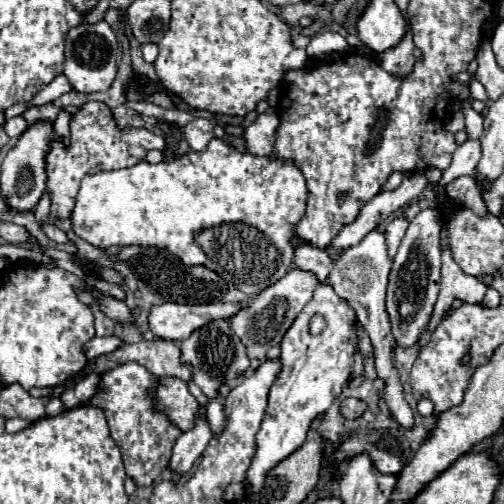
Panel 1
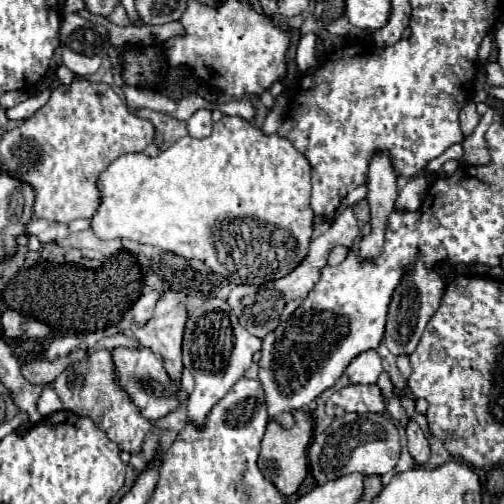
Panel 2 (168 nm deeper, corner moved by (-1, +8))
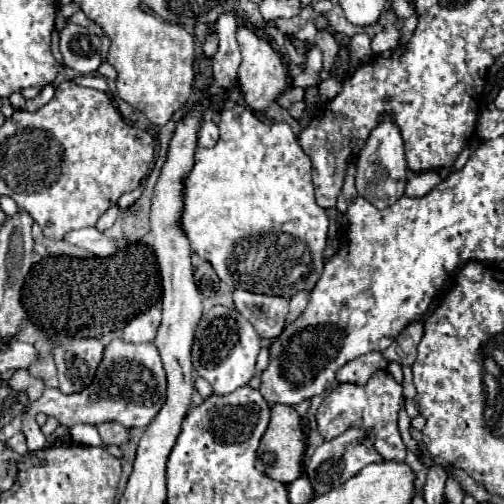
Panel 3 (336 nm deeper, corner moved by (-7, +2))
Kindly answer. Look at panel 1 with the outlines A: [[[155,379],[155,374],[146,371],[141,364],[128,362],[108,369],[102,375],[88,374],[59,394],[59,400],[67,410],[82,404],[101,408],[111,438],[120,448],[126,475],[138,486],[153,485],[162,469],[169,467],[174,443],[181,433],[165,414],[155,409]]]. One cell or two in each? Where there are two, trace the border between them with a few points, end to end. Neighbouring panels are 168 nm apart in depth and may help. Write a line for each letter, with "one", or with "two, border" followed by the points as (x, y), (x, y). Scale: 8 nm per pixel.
A: two, border (100, 375), (96, 391), (85, 403)

